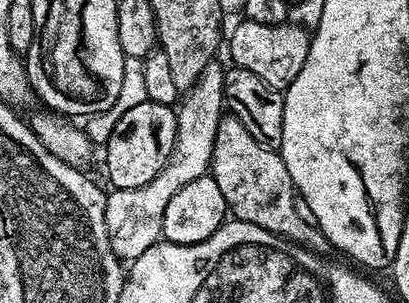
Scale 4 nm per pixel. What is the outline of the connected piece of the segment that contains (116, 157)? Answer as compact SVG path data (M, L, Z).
M146 100L126 111L111 132L109 141L103 146L104 165L108 168L108 181L112 189L142 187L166 167L170 151L174 151L176 138L176 109Z

